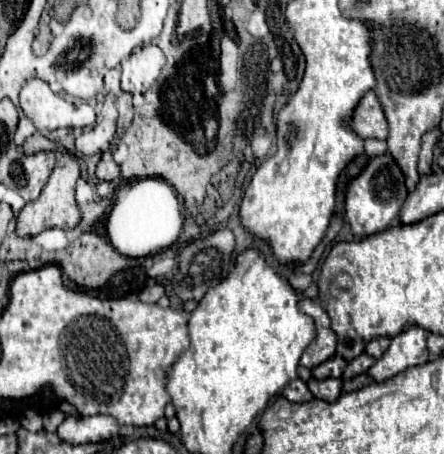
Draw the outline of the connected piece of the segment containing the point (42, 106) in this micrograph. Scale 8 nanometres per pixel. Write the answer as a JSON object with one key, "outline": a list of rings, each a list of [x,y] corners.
{"outline":[[[30,79],[24,83],[24,87],[20,91],[20,107],[18,104],[17,108],[19,118],[24,115],[40,131],[74,127],[76,119],[78,119],[76,107],[72,103],[64,101],[60,95],[52,93],[48,83],[42,79]]]}

